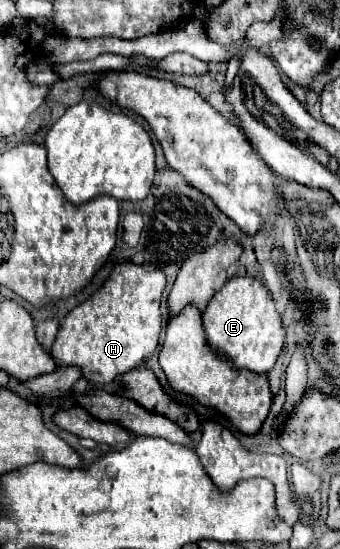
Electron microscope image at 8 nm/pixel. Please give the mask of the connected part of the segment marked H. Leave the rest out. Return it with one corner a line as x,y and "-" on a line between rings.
130,258
116,262
104,284
66,314
50,354
58,366
80,366
84,378
94,386
108,384
118,374
140,366
158,346
164,288
166,274
160,268
136,264

